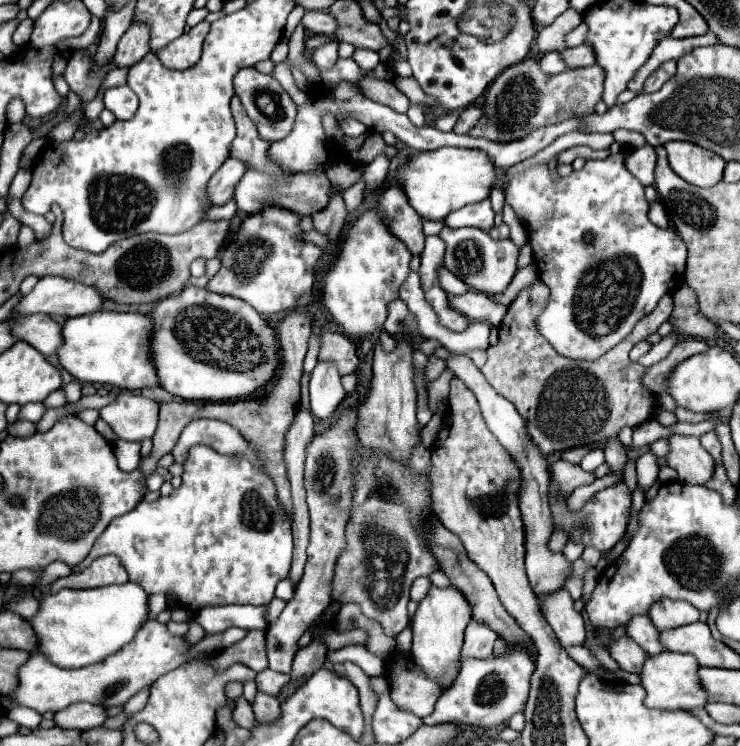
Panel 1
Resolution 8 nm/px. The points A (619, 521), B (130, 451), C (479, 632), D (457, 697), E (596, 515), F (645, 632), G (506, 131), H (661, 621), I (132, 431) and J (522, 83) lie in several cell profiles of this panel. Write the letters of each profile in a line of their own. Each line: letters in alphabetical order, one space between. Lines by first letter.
A E
B
C
D
F
G J
H
I

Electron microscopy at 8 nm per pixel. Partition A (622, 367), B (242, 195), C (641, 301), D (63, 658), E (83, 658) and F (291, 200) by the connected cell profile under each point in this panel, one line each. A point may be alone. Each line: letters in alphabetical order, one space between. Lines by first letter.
A
B F
C
D E

